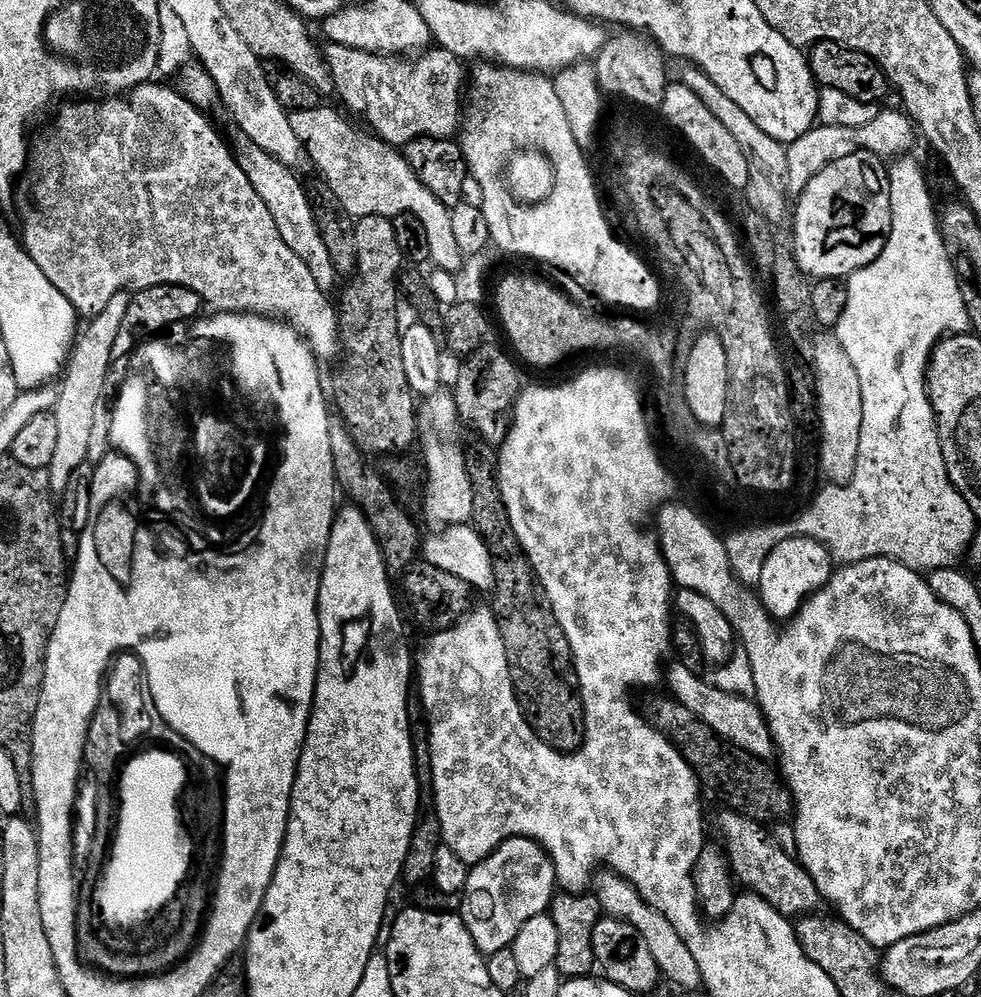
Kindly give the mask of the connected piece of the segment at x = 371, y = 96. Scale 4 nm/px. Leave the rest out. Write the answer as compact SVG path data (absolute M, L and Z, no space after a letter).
M329 43L327 47L323 49L324 61L328 63L328 69L332 74L332 83L334 85L335 93L340 94L341 100L349 108L347 108L347 111L349 113L357 112L357 114L360 115L361 118L369 124L369 126L367 125L367 127L371 129L371 131L375 133L375 135L379 137L379 139L383 140L385 144L389 146L406 146L410 142L414 142L415 140L418 140L423 136L429 136L432 139L447 140L457 135L455 133L456 127L458 127L459 124L461 127L462 124L462 104L460 108L460 95L462 95L463 92L465 95L466 92L466 68L462 63L460 57L455 56L454 54L450 54L444 48L438 46L433 49L435 50L434 52L432 52L433 50L425 51L423 55L421 55L419 59L417 59L421 59L417 62L417 64L407 64L409 61L404 58L385 58L376 55L375 52L363 52L362 50L354 50L350 46L342 46L341 44Z

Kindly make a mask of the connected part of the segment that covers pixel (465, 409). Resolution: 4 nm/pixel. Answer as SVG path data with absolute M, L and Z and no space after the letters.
M485 343L467 359L465 364L468 365L461 370L456 380L454 395L463 423L469 424L484 439L485 445L500 446L512 429L512 416L522 391L521 365L507 351L504 353L498 345L492 343Z

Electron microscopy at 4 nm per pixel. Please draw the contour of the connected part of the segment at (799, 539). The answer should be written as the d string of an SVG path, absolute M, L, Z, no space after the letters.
M794 536L779 544L774 554L766 558L766 566L762 566L762 578L758 585L760 601L777 621L787 622L807 603L809 596L825 588L832 579L833 571L832 555L823 544L806 536Z

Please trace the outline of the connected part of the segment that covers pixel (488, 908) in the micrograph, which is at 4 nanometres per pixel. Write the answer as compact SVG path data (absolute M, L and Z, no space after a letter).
M515 836L498 846L498 850L494 850L494 854L487 856L481 864L471 865L462 893L462 919L478 950L491 954L511 948L518 938L518 930L522 930L530 918L543 916L551 909L557 892L556 863L547 850L527 836Z

